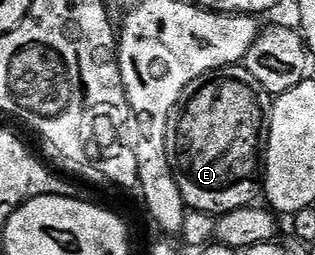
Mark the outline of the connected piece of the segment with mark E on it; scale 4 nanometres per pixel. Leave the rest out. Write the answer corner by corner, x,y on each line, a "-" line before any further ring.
242,66
219,68
216,72
208,73
203,83
187,97
188,105
186,105
186,100
186,103
183,105
183,108
185,107
184,113
181,114
180,121
178,121
178,116
174,124
174,135
171,137
168,146
168,157
170,158
170,166
174,174
174,182
178,182
178,190
182,190
182,198
184,199
185,205
187,205
191,211
219,214
221,212
229,212
230,210
238,210
239,208
247,208
255,201
252,199
255,198
256,192
258,196
258,189
262,184
262,137
266,132
266,100
264,104
264,99
266,99
265,93
254,78
254,74
250,74

